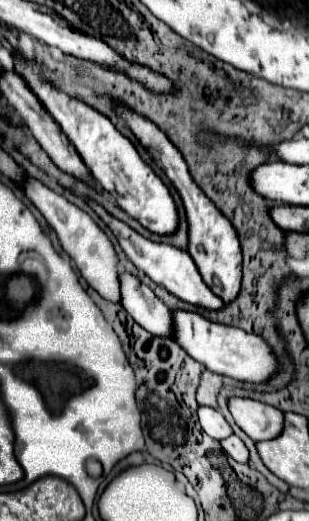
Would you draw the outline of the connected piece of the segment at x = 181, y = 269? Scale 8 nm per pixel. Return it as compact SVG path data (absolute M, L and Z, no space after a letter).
M85 198L85 202L93 208L93 212L111 228L111 232L115 234L119 246L123 248L125 256L137 266L137 270L145 272L155 284L161 284L165 286L171 294L175 294L177 298L189 302L189 304L195 304L195 306L203 306L203 308L211 308L211 310L217 310L223 306L223 300L217 298L209 288L207 284L201 280L201 274L193 262L193 258L189 256L189 252L177 248L177 246L171 246L171 244L163 244L163 242L153 242L153 240L147 240L145 236L141 236L139 232L135 232L131 226L127 226L125 222L121 222L119 218L113 218L101 204L97 204L95 200L91 198Z

